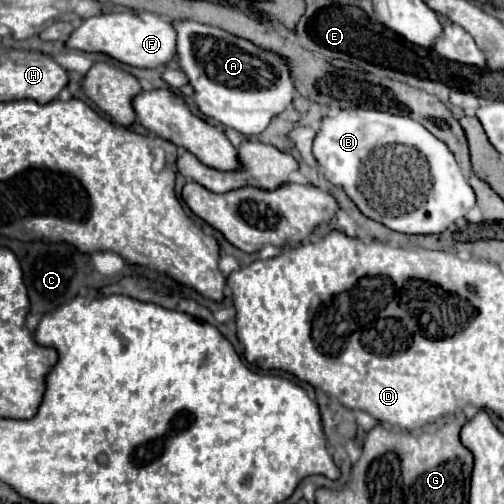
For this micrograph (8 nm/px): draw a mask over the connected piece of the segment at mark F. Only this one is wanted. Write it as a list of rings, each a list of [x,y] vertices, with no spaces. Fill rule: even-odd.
[[[133,12],[99,14],[83,20],[71,32],[65,46],[81,52],[101,52],[137,68],[157,68],[175,56],[175,30],[169,20],[163,20],[159,14],[151,12],[147,12],[147,18]]]

